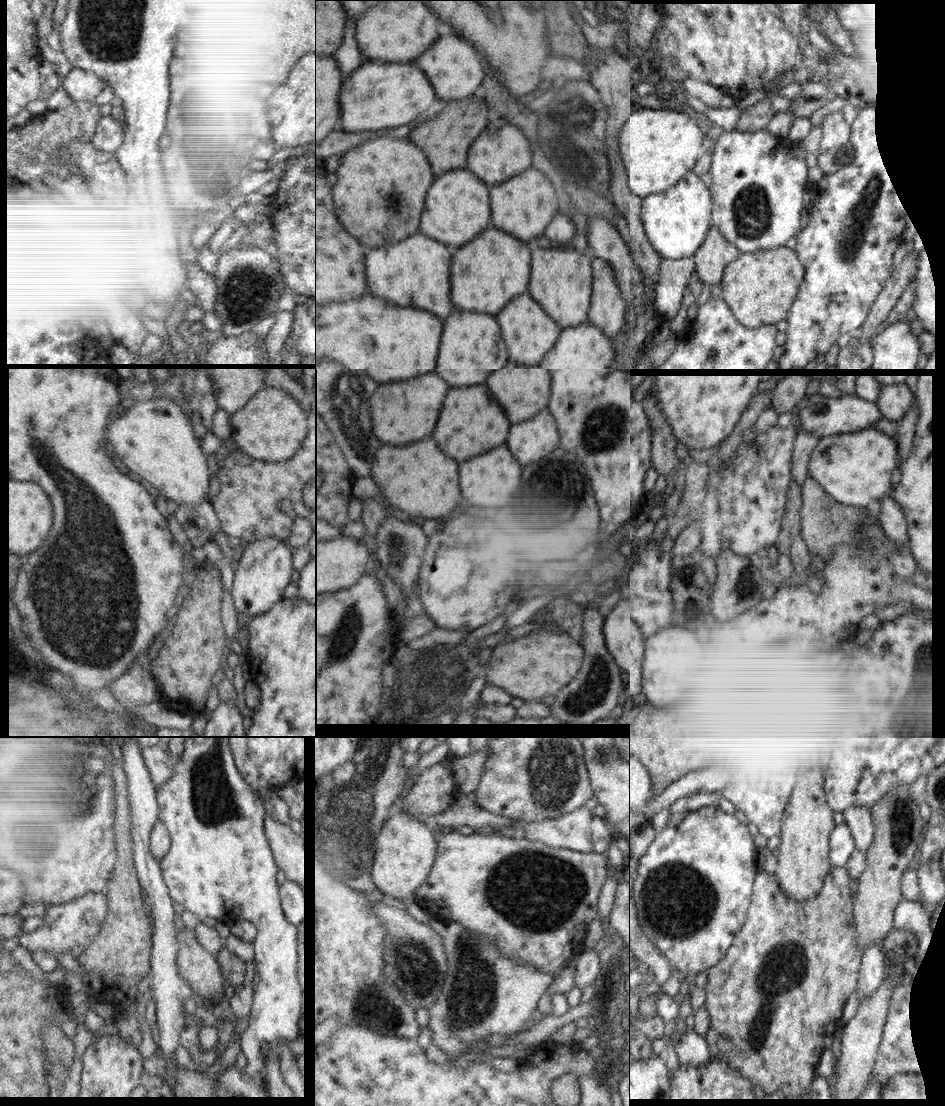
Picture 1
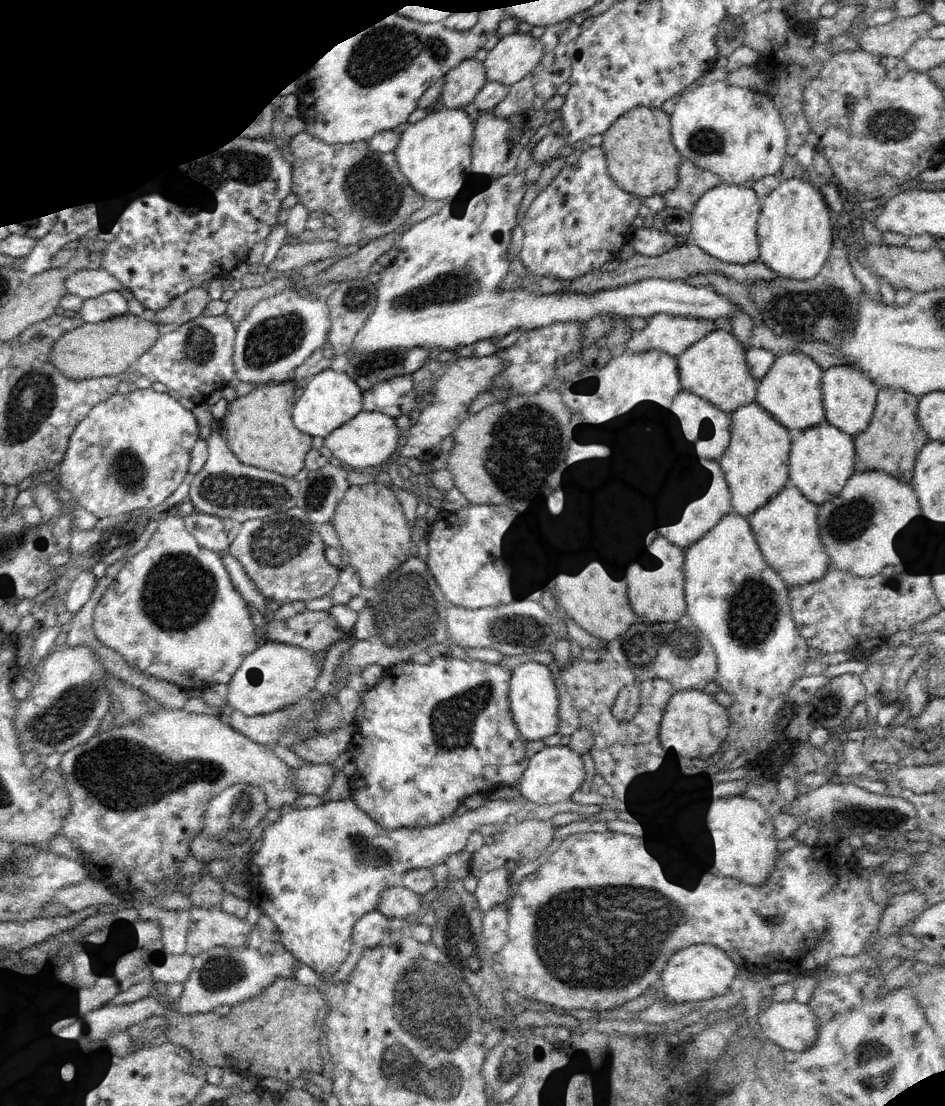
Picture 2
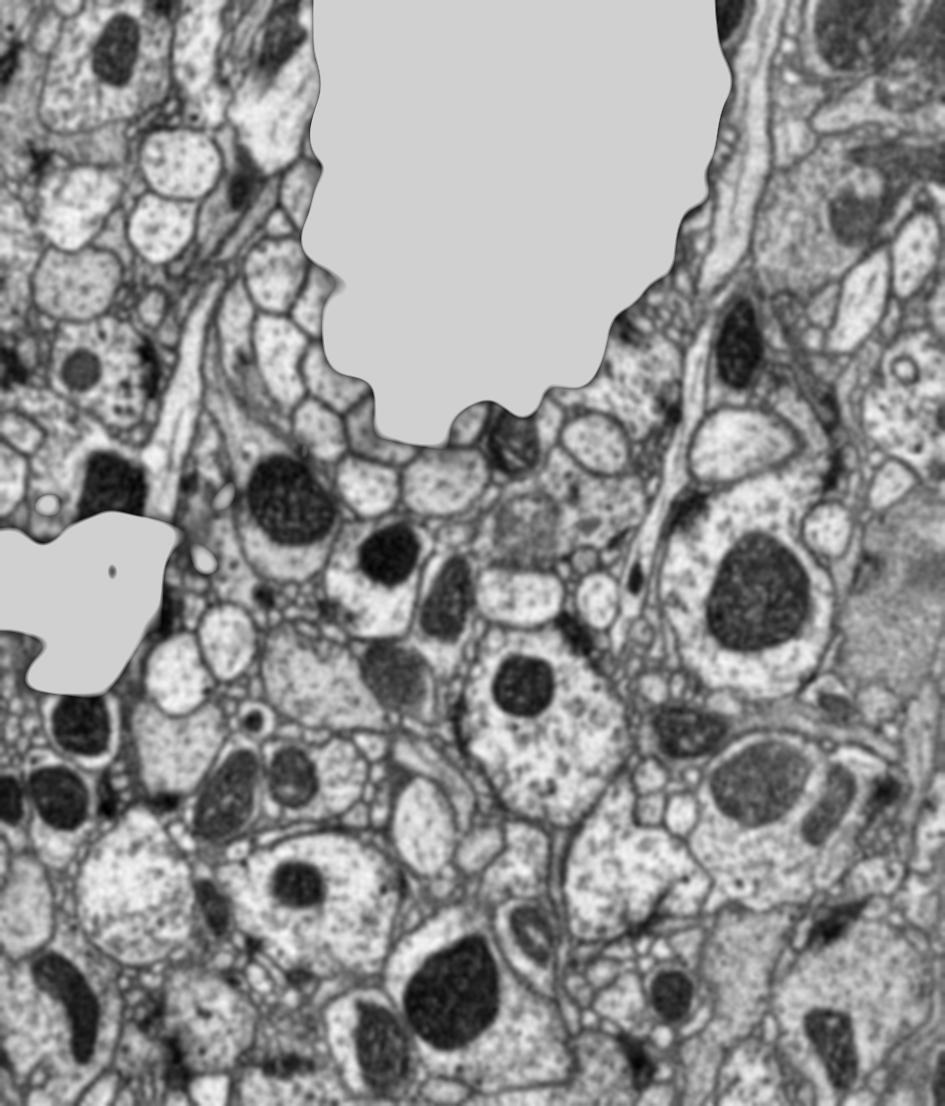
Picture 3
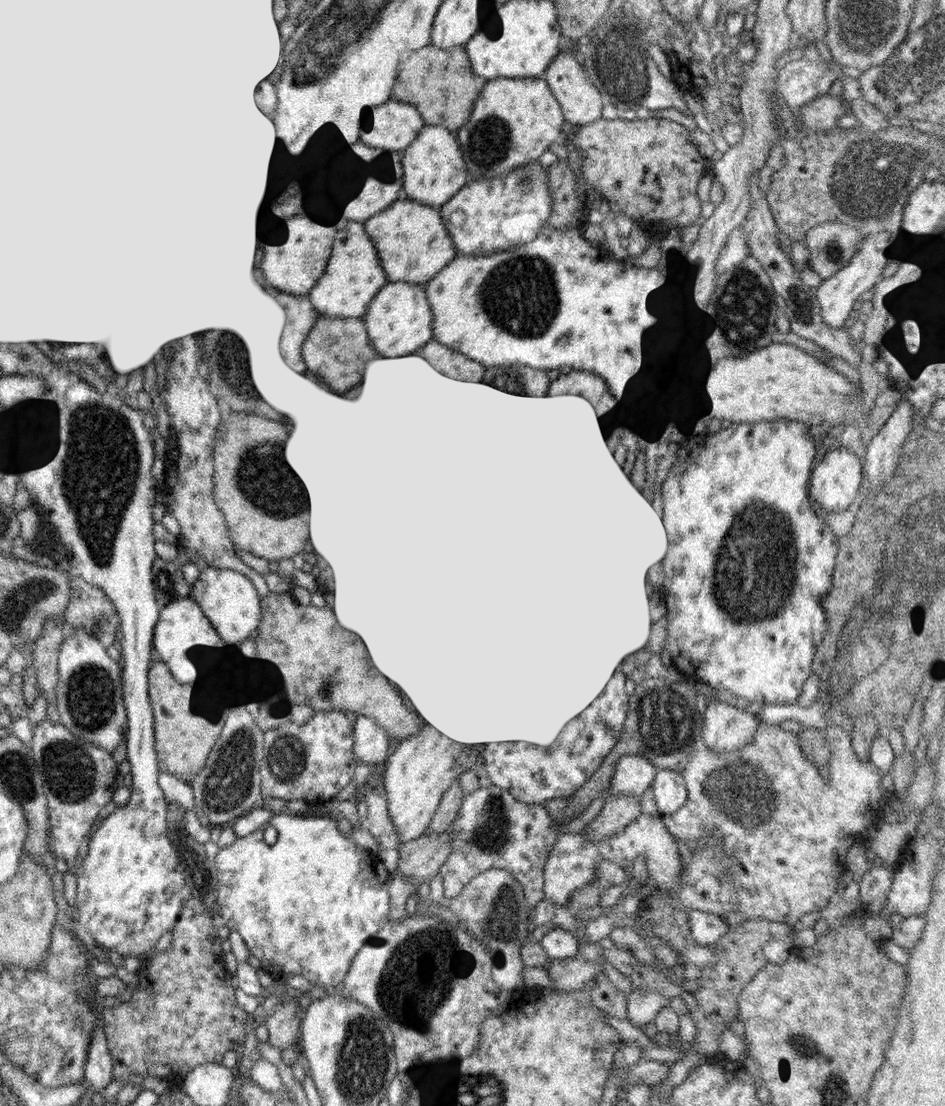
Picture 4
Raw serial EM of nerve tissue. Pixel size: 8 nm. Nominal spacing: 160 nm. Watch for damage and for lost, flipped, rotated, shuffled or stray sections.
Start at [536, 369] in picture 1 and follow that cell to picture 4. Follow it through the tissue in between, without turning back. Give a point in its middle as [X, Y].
[336, 348]

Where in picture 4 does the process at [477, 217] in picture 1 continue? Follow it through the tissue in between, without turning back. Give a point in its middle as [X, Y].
[433, 170]

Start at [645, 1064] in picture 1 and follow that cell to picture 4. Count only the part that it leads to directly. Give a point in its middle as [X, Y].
[210, 1087]

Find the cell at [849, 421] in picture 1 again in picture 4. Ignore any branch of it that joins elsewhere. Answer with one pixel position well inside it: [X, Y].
[16, 393]

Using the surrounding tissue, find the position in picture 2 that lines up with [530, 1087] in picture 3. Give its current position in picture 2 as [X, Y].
[86, 876]

